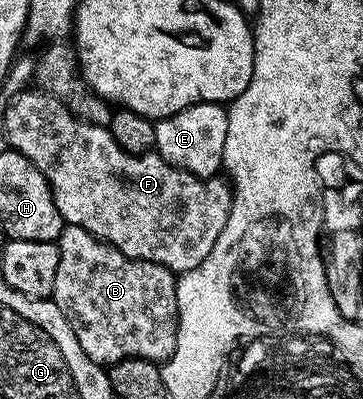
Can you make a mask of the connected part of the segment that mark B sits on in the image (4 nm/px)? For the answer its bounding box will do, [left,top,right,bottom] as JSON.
[52,225,180,367]

